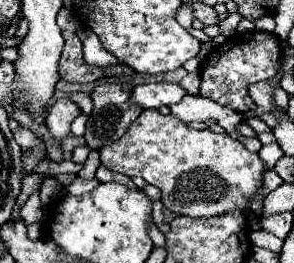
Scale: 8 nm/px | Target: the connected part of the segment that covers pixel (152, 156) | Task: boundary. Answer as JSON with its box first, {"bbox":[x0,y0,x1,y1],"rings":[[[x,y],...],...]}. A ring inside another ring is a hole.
{"bbox":[101,110,265,218],"rings":[[[143,110],[123,138],[103,146],[101,164],[125,176],[141,176],[161,190],[165,208],[191,218],[221,216],[233,210],[245,212],[253,196],[263,188],[265,174],[259,154],[249,152],[235,138],[187,128],[179,118],[163,116],[157,110]]]}

